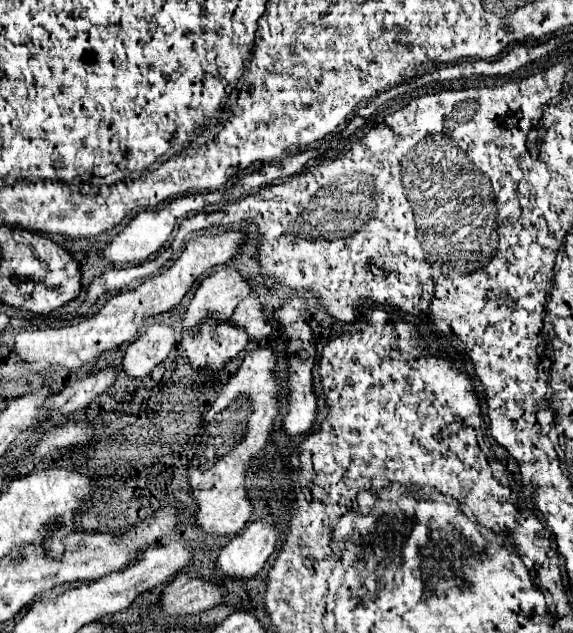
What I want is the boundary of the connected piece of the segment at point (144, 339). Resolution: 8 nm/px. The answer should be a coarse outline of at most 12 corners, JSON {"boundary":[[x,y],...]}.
{"boundary":[[152,322],[128,346],[122,368],[144,378],[176,346],[174,328]]}

